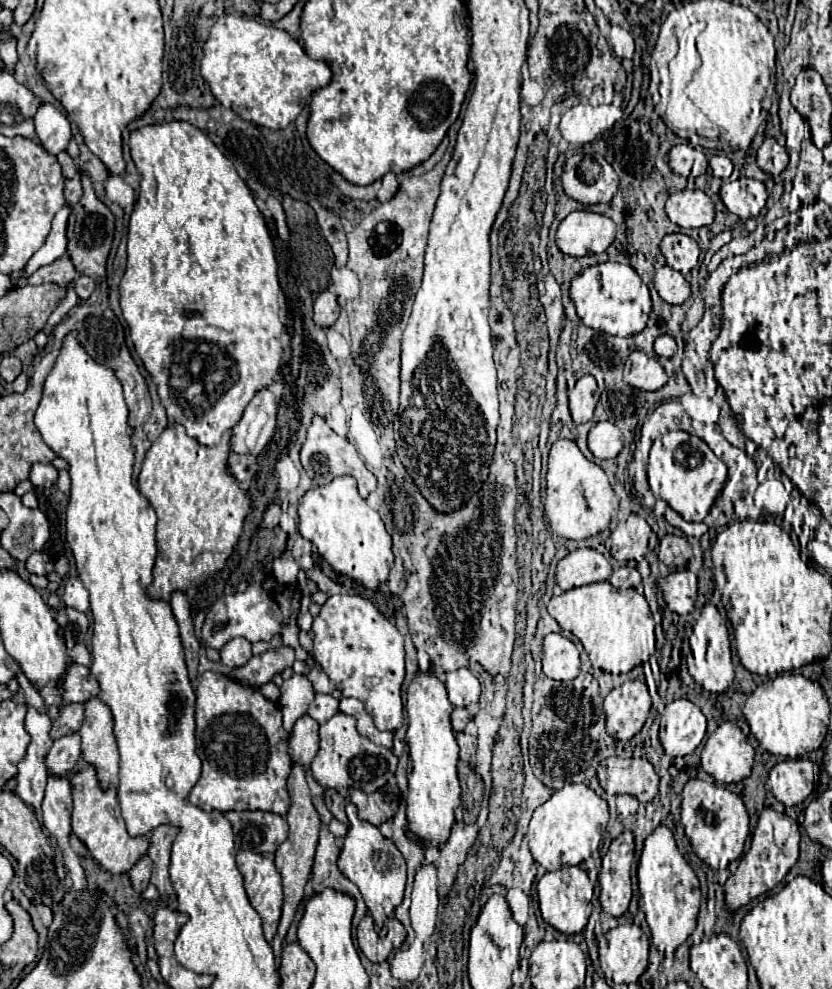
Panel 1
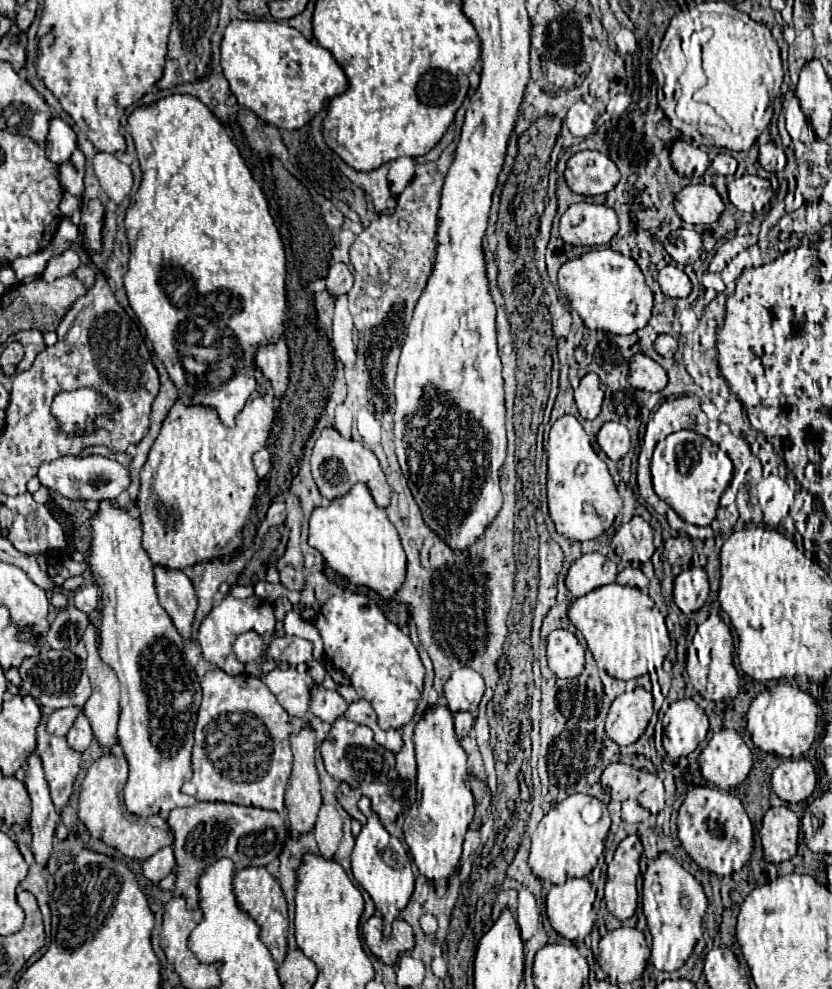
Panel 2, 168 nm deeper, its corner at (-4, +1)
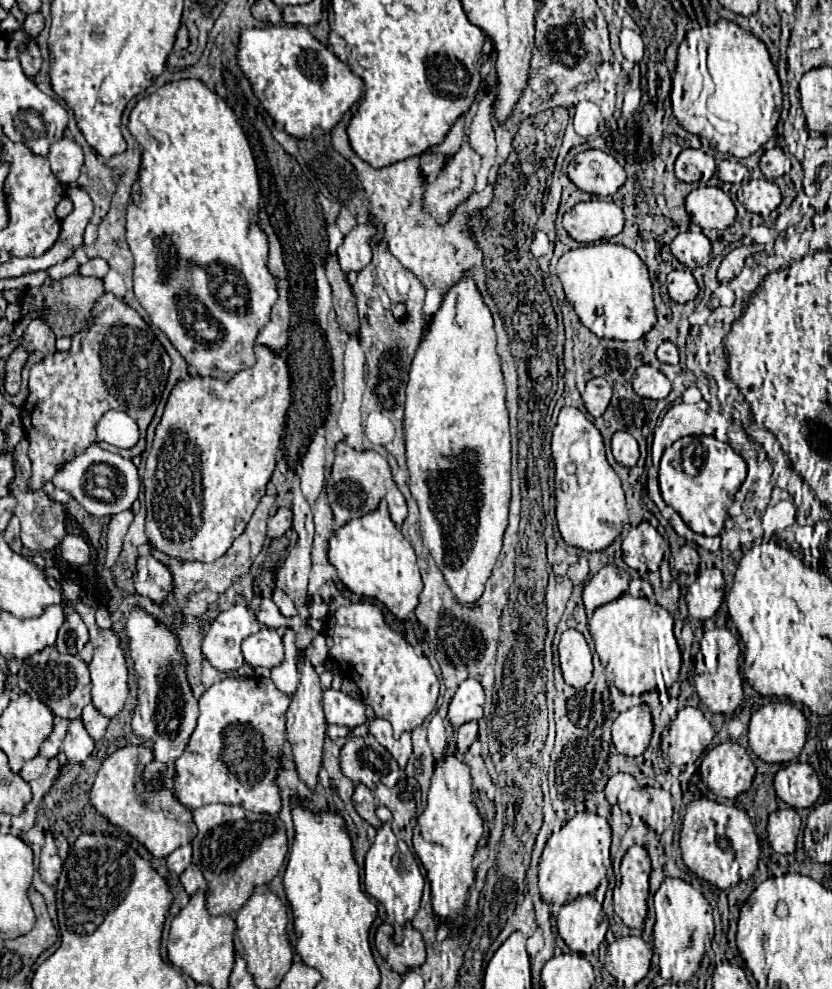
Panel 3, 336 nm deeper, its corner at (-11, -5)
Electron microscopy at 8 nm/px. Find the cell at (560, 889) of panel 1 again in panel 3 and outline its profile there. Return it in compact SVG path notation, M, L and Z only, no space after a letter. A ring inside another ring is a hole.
M592 894L578 896L570 904L560 906L556 920L560 938L570 946L570 950L580 954L598 950L608 930L602 904L598 904Z

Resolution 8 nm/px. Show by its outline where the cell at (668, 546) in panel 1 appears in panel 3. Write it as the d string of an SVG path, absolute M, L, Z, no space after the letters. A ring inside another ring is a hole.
M683 545L674 555L674 568L679 573L697 574L700 565L700 556L695 546Z

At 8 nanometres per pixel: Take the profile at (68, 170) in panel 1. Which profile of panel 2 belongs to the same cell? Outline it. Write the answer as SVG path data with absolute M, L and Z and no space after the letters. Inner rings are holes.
M65 162L65 164L61 166L59 182L61 182L61 186L63 186L65 192L81 198L81 194L83 194L83 178L77 174L77 170L73 168L71 162Z

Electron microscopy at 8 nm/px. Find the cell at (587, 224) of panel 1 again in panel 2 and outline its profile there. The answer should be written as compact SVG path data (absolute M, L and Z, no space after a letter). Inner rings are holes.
M579 202L571 204L561 216L559 232L567 244L599 246L607 244L619 230L619 220L613 208L603 204Z

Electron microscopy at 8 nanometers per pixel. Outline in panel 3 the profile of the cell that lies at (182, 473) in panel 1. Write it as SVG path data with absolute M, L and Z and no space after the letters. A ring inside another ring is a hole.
M256 346L256 358L258 362L248 368L238 372L230 382L220 382L216 378L198 378L198 376L190 376L184 382L178 382L176 388L172 390L168 404L164 408L164 416L156 428L156 436L154 436L154 444L152 450L148 454L146 460L146 470L144 470L144 490L146 490L146 536L152 544L154 550L164 552L172 558L178 558L182 562L190 562L190 560L198 560L198 562L214 562L220 556L226 554L226 550L230 548L230 544L244 532L246 524L250 522L250 516L254 514L254 508L258 506L258 500L262 500L264 492L266 492L266 484L274 472L274 464L276 464L276 452L280 446L280 438L284 432L284 422L286 422L286 412L290 406L290 374L288 374L288 366L280 356L274 356L266 346Z

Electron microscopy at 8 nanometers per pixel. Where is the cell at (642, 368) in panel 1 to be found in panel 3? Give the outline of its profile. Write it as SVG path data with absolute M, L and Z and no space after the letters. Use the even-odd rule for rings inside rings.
M642 364L636 370L632 386L634 386L634 392L638 396L652 398L652 400L666 398L670 394L670 390L672 390L670 380L658 368L652 368L650 364Z

